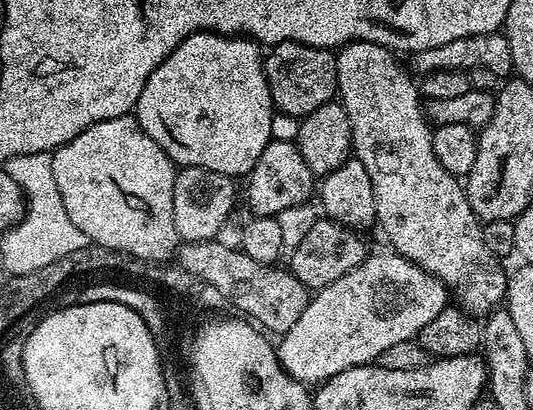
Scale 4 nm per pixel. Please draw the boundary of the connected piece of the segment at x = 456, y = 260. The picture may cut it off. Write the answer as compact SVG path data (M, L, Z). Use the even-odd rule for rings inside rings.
M352 40L349 44L343 44L335 52L337 58L337 91L339 102L347 110L347 118L351 122L351 152L359 162L366 167L367 175L371 178L371 187L375 194L375 221L376 227L381 227L383 235L389 239L388 247L392 251L399 253L403 258L407 258L411 262L415 262L415 266L419 266L423 270L427 270L427 274L431 274L435 278L439 278L450 293L455 297L456 303L460 308L469 313L470 316L484 318L489 313L502 307L505 299L505 291L509 285L509 278L506 269L501 269L502 261L496 256L492 256L487 250L487 245L483 243L483 230L481 229L482 221L478 220L477 215L471 210L471 202L467 202L467 194L465 193L465 185L458 177L452 176L447 170L443 170L441 160L435 158L435 150L433 149L433 128L427 119L426 109L421 108L422 93L419 91L418 85L413 85L414 77L405 73L405 68L400 64L398 57L392 48L384 48L381 44L375 42L367 42L366 40Z

